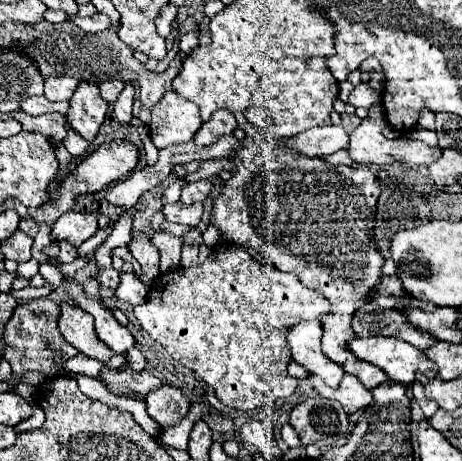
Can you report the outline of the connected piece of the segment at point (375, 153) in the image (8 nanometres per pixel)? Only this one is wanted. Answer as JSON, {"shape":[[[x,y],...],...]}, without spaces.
{"shape":[[[374,105],[369,108],[369,116],[367,119],[361,121],[361,125],[351,133],[351,143],[347,147],[347,151],[351,153],[353,161],[355,163],[361,163],[361,165],[379,165],[379,167],[387,167],[387,165],[403,165],[407,169],[415,169],[415,167],[427,167],[431,165],[433,161],[437,161],[441,157],[441,149],[439,147],[429,147],[425,143],[419,143],[419,141],[411,141],[411,139],[385,139],[381,129],[386,125],[386,117],[384,114],[383,105]]]}

